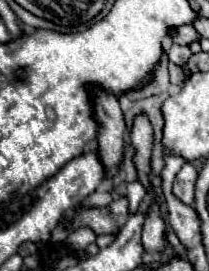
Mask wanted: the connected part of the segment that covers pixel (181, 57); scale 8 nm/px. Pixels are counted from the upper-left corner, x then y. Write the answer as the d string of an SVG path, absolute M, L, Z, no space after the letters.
M171 44L171 48L169 48L169 52L167 52L167 58L173 62L173 64L177 64L177 66L183 66L189 58L191 58L191 50L187 48L187 46L179 46L179 44Z

